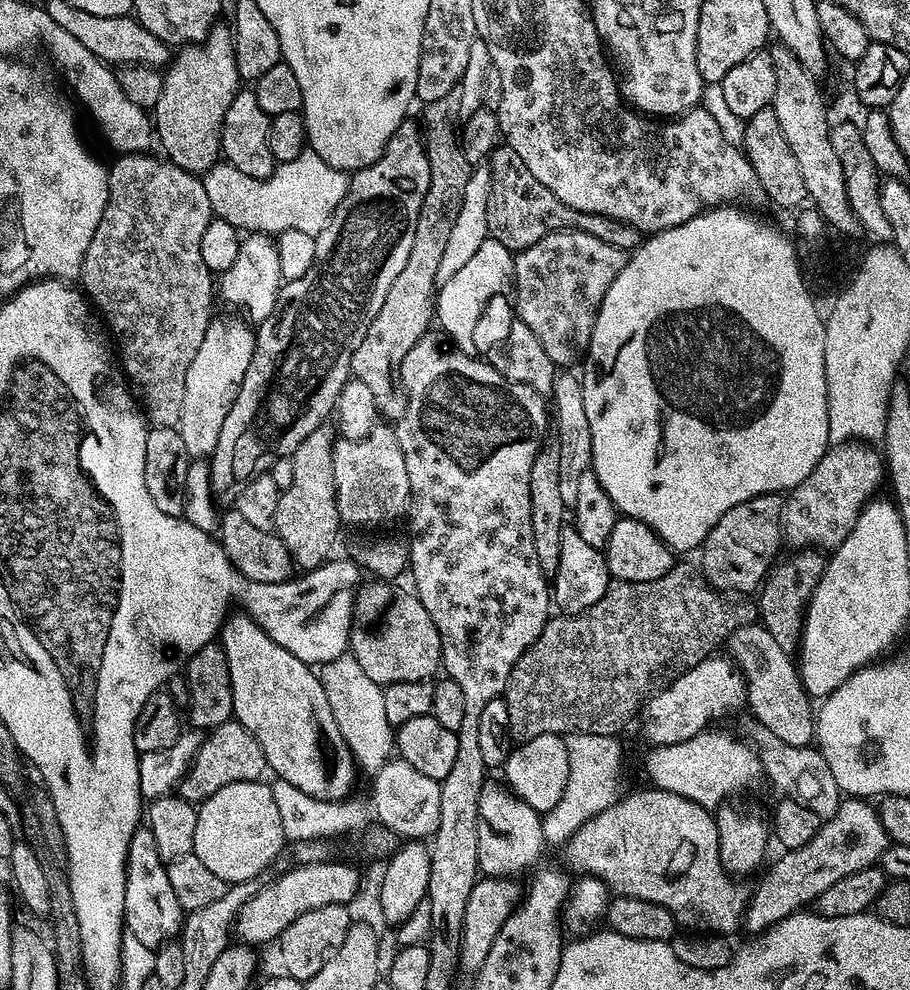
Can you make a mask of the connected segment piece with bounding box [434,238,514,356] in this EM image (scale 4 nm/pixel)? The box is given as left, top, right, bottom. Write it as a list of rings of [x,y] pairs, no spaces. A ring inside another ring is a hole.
[[[487,239],[478,246],[478,250],[466,261],[462,270],[451,273],[448,280],[439,285],[434,296],[434,316],[442,329],[443,335],[461,352],[468,356],[476,356],[476,327],[480,324],[480,315],[484,307],[495,296],[503,292],[511,293],[514,288],[514,252],[513,249],[502,246],[502,242]]]

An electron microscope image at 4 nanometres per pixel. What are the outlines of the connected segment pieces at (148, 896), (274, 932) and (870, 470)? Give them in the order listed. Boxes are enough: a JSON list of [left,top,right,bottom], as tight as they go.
[[124,826,185,949],[233,860,361,946],[780,442,886,550]]

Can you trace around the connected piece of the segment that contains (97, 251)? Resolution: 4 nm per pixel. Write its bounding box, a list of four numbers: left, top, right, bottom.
[78,154,214,426]

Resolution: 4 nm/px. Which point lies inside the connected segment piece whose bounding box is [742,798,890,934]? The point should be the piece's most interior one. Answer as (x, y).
(853, 839)

